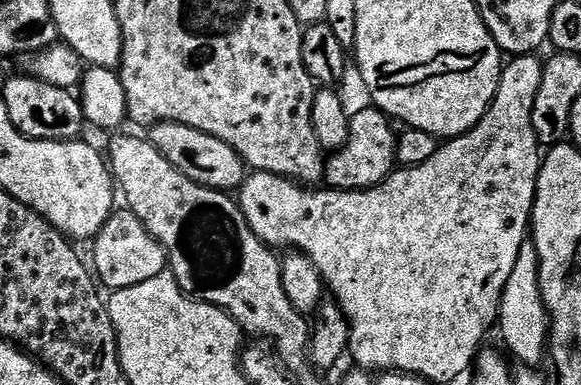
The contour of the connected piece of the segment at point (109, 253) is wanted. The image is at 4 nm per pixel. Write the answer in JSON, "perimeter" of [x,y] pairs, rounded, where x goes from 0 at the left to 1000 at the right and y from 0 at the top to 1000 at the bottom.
{"perimeter":[[[220,540],[203,543],[188,564],[184,582],[177,582],[165,618],[158,621],[157,639],[160,639],[158,699],[172,740],[188,743],[189,756],[225,748],[232,738],[248,738],[265,717],[286,709],[284,647],[258,613],[250,584]]]}

